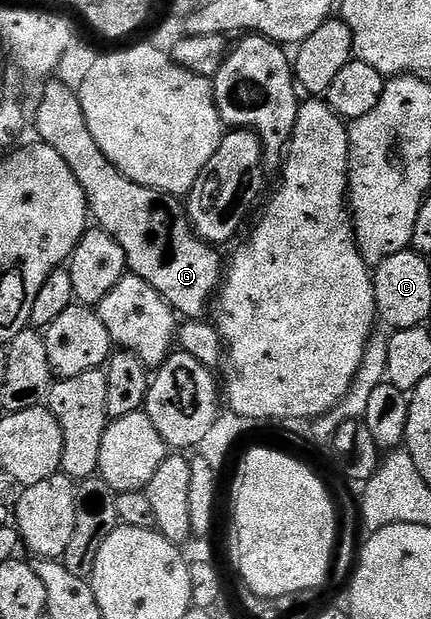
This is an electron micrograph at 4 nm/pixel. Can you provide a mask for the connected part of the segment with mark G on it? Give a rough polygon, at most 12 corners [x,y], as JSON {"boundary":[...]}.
{"boundary":[[46,83],[35,130],[81,184],[128,271],[176,315],[208,313],[225,273],[176,195],[97,148],[79,95]]}

